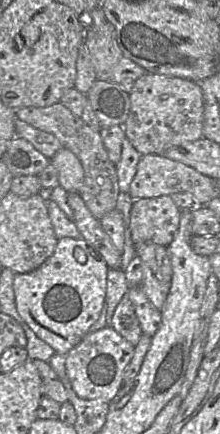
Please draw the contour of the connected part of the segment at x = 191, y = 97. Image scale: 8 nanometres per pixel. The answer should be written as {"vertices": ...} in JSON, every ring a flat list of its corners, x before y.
{"vertices":[[145,73,129,88,130,110,123,124,125,138,141,154,160,154,202,137,203,92,194,82,168,75]]}

